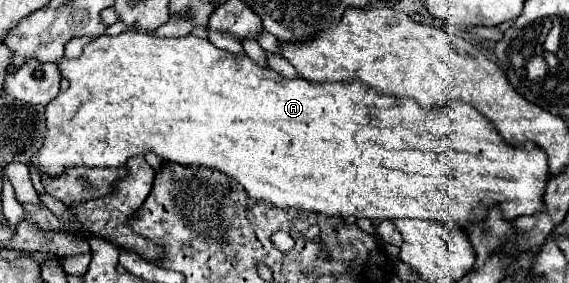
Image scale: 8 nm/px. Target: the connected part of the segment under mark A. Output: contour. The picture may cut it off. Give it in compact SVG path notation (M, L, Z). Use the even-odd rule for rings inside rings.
M126 31L116 37L112 35L100 35L94 37L86 47L84 53L78 59L62 57L58 61L60 75L68 81L68 89L60 91L54 101L46 105L46 135L44 145L32 155L30 163L36 167L38 175L46 177L60 177L70 167L126 167L126 161L130 157L146 155L148 151L156 153L164 161L174 161L184 167L210 167L216 169L232 179L236 179L246 193L252 199L270 201L276 207L282 209L304 209L312 213L322 215L336 215L336 217L368 217L372 221L378 219L398 219L398 217L410 217L410 219L432 219L440 221L450 227L464 229L468 223L476 219L484 219L484 211L492 203L500 203L504 219L512 221L520 215L532 215L536 211L542 211L542 195L548 183L548 165L546 165L546 153L538 149L536 145L528 143L524 147L512 147L508 145L498 131L480 115L474 107L468 103L450 103L440 109L422 109L412 99L396 99L396 97L384 97L368 89L366 85L360 85L358 81L346 81L346 83L310 83L306 79L286 79L278 75L272 69L264 69L256 65L250 57L238 57L224 49L214 47L208 39L200 39L194 35L186 37L156 37L148 33L136 33Z

